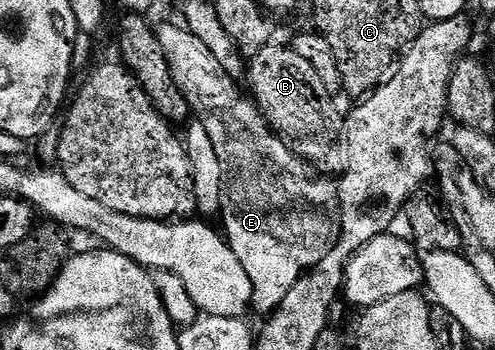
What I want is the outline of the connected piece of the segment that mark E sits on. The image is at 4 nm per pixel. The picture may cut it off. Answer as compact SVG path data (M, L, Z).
M176 24L158 25L161 50L165 50L165 58L169 62L173 82L177 82L177 90L181 90L185 102L189 102L194 119L205 126L210 141L217 149L217 159L221 162L223 175L221 232L252 282L250 311L260 312L260 317L266 318L277 306L281 306L285 294L293 290L303 273L316 268L321 258L325 258L325 254L329 254L329 250L337 246L343 234L339 184L332 177L318 172L306 160L302 160L271 129L263 113L255 107L254 99L248 98L245 92L243 97L242 90L235 85L238 84L236 77L229 75L225 66L217 62L213 50L209 50L209 46L205 46L205 42L201 42L201 38L197 38L186 26Z

